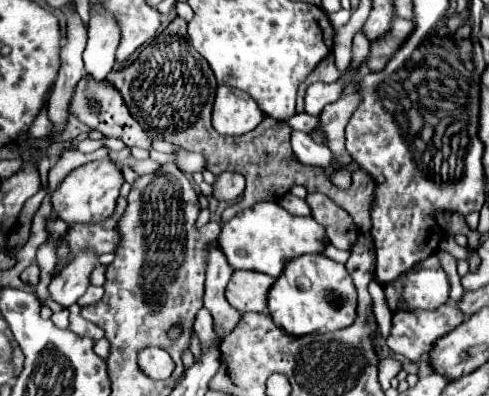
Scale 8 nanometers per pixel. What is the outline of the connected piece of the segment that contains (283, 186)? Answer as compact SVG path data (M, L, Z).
M175 17L159 35L161 37L157 37L157 43L171 47L153 47L153 43L145 45L131 65L113 69L109 81L119 89L131 115L147 131L147 135L185 147L187 151L201 153L205 157L205 167L215 175L221 171L235 171L247 179L243 199L223 211L223 223L235 217L237 211L253 207L259 201L277 201L293 185L303 185L309 191L323 191L353 217L355 225L361 231L371 231L369 209L375 193L375 181L371 179L371 175L357 177L355 185L351 185L347 191L339 191L329 181L329 177L315 175L315 167L303 165L301 161L293 159L293 151L289 145L291 127L271 117L267 117L251 133L239 135L239 139L221 137L211 125L211 107L217 91L217 81L209 63L187 41L185 21Z

